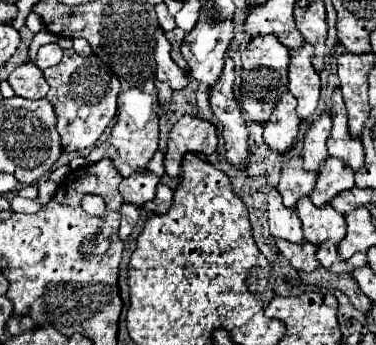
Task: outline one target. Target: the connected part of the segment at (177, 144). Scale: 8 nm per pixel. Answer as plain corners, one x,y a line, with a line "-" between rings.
184,115
170,131
168,149
164,155
164,169
168,177
178,177
184,153
212,155
216,151
216,127
210,121

